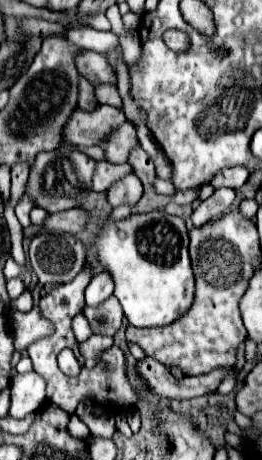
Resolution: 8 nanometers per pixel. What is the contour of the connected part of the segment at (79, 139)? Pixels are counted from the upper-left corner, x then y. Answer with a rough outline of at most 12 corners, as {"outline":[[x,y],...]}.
{"outline":[[114,106],[76,110],[62,128],[66,144],[96,146],[124,120]]}

